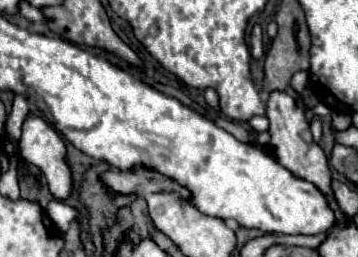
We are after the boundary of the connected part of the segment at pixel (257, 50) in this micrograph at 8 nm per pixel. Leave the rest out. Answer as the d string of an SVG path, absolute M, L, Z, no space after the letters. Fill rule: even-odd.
M258 25L252 29L252 37L250 37L250 51L252 51L252 59L262 59L262 57L264 57L262 29L260 29Z

